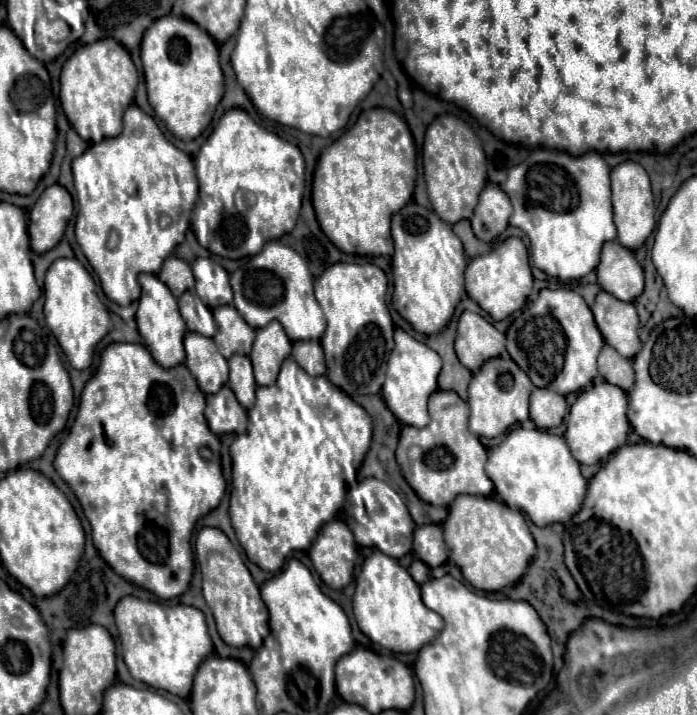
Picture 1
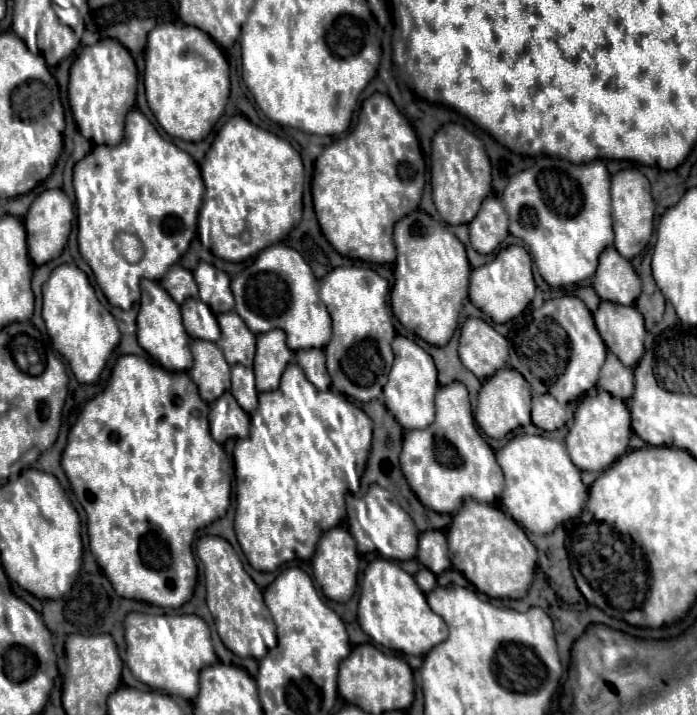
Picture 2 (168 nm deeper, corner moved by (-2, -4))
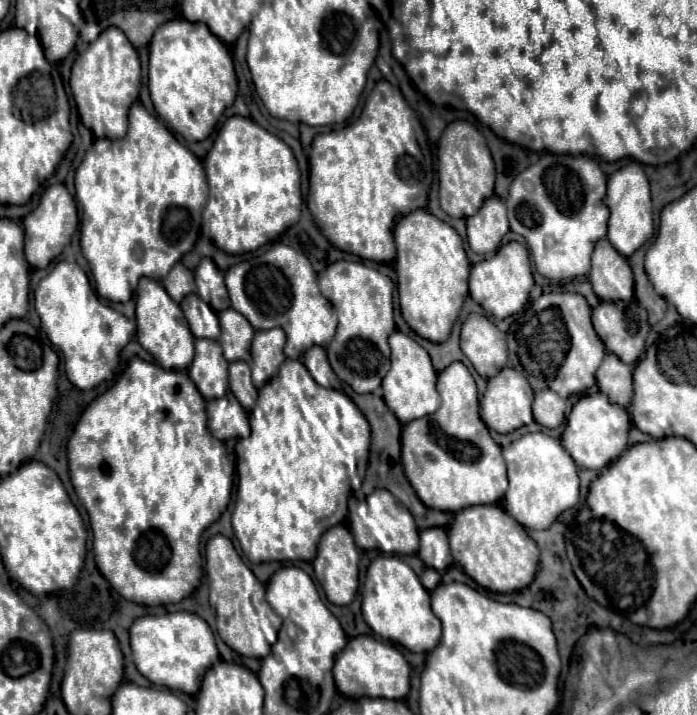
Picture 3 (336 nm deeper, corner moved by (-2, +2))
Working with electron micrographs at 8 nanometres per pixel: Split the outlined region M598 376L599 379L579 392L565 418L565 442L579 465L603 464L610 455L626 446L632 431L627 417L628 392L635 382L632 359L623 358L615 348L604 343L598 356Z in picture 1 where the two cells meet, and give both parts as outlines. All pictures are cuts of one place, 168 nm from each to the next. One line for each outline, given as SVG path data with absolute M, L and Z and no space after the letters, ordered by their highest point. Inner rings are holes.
M604 343L598 356L598 376L628 393L633 389L635 382L632 359L623 358L615 348Z
M599 378L579 392L565 418L565 442L579 465L603 464L619 448L626 446L632 426L627 417L628 393Z

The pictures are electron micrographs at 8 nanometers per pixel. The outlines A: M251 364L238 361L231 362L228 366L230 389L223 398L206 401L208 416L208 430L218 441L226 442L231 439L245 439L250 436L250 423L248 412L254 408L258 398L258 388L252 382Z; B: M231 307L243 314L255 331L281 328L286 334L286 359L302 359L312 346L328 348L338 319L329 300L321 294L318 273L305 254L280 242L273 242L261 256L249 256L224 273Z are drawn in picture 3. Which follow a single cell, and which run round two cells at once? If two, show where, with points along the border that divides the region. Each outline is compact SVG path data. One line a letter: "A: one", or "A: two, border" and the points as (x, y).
A: two, border (229, 389), (237, 401), (247, 413)
B: one

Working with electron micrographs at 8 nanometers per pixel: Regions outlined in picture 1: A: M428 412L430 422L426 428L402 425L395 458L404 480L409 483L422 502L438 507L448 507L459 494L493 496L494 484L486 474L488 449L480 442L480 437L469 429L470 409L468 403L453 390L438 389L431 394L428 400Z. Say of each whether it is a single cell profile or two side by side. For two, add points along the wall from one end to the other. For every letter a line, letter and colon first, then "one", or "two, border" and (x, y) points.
A: one

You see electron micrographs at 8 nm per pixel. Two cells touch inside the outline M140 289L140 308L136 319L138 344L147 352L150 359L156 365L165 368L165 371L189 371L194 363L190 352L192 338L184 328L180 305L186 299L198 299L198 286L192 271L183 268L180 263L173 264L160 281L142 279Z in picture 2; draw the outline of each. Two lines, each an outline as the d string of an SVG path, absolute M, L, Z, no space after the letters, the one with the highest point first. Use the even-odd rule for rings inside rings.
M180 263L169 267L165 277L160 280L160 284L177 304L181 305L189 298L198 299L198 286L193 273L183 268Z
M142 279L140 281L140 308L137 314L136 338L141 348L156 365L168 372L189 371L194 359L190 352L192 338L186 332L181 315L180 304L161 287L160 281Z

